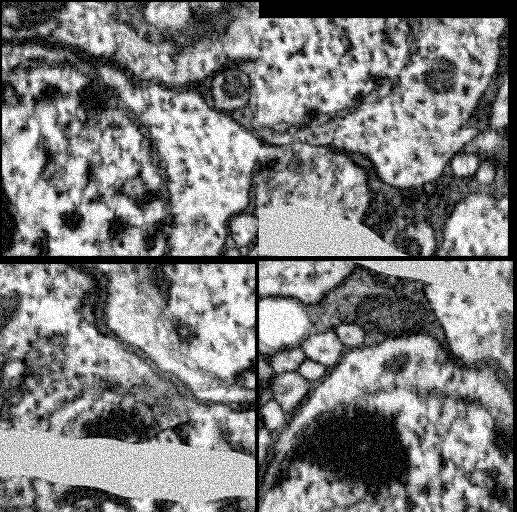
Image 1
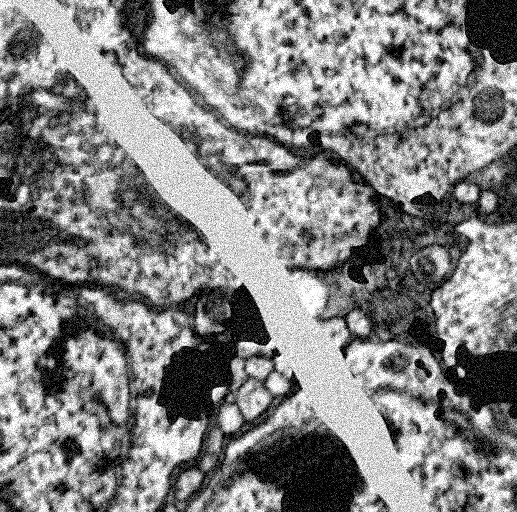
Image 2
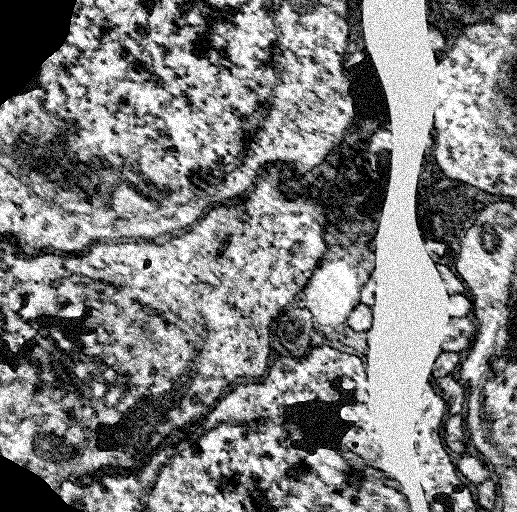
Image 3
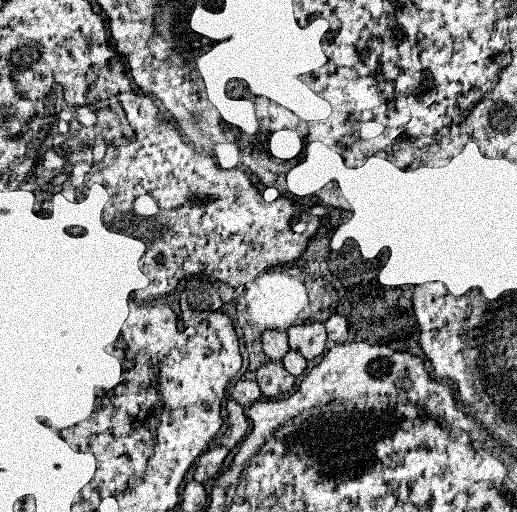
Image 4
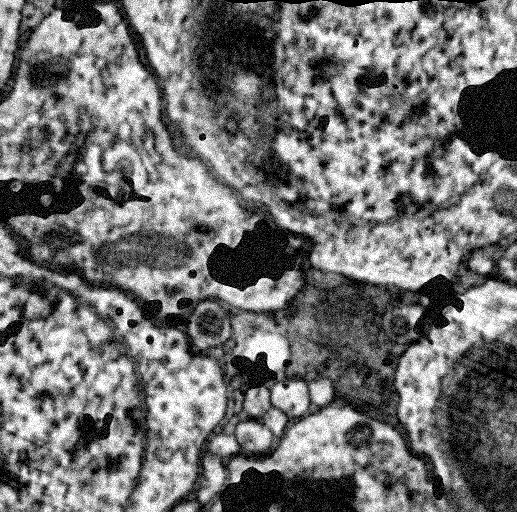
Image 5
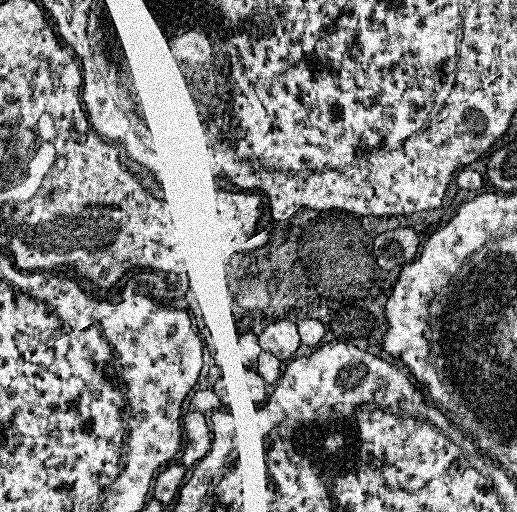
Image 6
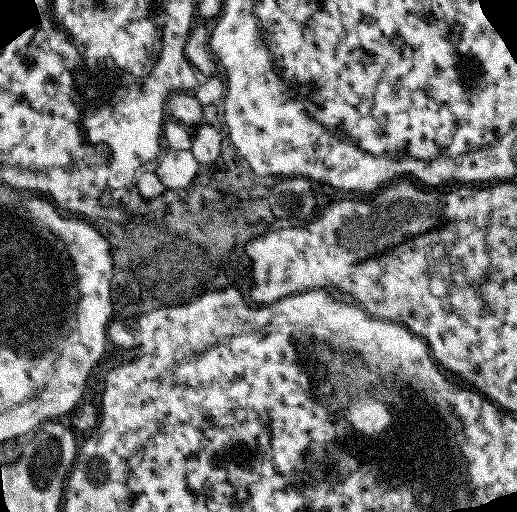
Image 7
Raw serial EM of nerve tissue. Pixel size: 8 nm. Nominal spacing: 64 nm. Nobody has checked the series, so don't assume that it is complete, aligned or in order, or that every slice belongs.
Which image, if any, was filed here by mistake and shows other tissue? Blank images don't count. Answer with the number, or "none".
none

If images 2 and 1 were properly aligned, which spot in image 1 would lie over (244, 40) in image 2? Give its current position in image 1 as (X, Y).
(189, 316)

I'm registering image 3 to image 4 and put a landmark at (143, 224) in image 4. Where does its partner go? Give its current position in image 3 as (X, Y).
(207, 327)

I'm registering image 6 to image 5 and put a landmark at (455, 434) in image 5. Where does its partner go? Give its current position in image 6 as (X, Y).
(456, 354)

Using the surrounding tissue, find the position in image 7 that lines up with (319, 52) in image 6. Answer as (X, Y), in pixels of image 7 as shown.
(241, 472)

